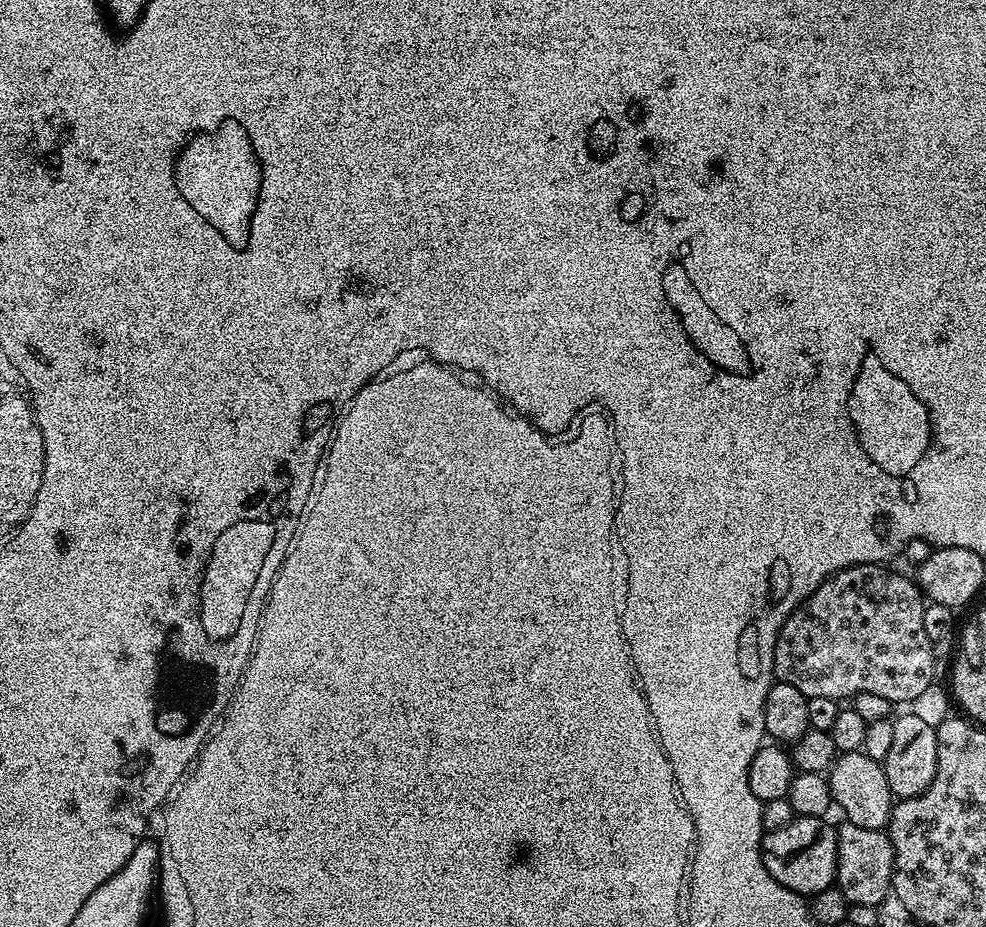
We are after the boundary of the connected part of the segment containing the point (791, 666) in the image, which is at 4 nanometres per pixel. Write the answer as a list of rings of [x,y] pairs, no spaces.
[[[859,564],[853,568],[843,568],[837,572],[831,580],[824,580],[822,586],[818,588],[808,600],[805,600],[795,612],[789,616],[782,626],[780,636],[776,640],[776,650],[774,652],[775,679],[782,684],[795,686],[797,690],[802,690],[804,696],[817,696],[818,698],[834,698],[844,702],[846,698],[854,698],[858,694],[878,694],[881,698],[886,698],[893,702],[905,700],[911,702],[918,698],[918,694],[934,682],[932,676],[936,672],[936,652],[937,649],[932,644],[930,638],[926,636],[925,619],[923,612],[926,607],[926,597],[920,591],[915,579],[907,580],[900,572],[891,572],[891,567],[878,564]]]

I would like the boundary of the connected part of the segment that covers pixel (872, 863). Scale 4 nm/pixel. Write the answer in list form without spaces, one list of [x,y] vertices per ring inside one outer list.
[[[841,823],[838,828],[838,862],[836,864],[835,887],[846,894],[849,905],[875,904],[883,905],[884,899],[889,899],[892,892],[892,872],[896,869],[896,854],[892,849],[892,840],[887,831],[878,828],[863,828],[857,824]]]

